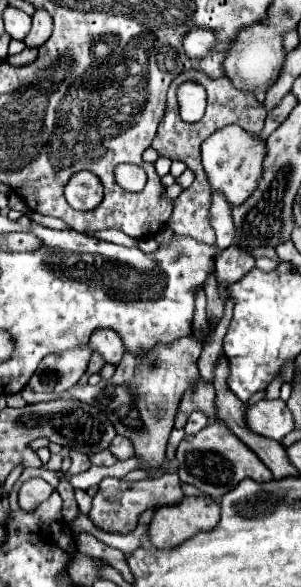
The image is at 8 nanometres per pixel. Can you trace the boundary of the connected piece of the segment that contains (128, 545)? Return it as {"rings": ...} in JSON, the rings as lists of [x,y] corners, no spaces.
{"rings":[[[138,525],[130,535],[118,535],[118,533],[106,533],[106,531],[98,529],[98,527],[92,527],[90,533],[92,533],[94,537],[98,537],[102,543],[106,543],[106,545],[110,545],[110,547],[116,547],[116,549],[120,549],[124,555],[128,555],[128,553],[132,553],[132,551],[140,545],[140,537],[146,534],[147,530],[147,525]]]}

